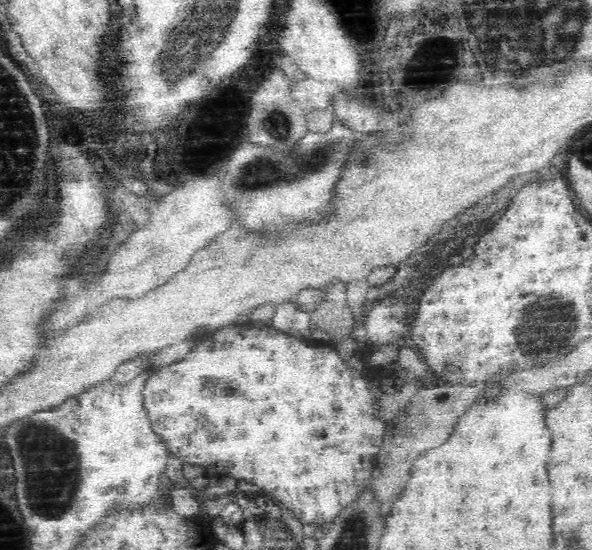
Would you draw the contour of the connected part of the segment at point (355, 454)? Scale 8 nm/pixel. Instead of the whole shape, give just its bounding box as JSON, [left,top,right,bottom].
[143,324,385,525]

